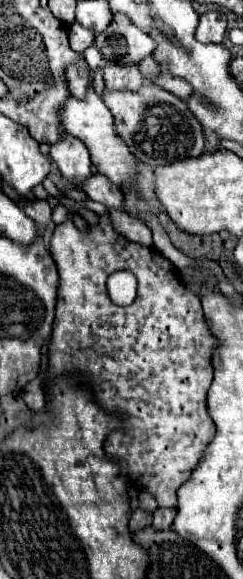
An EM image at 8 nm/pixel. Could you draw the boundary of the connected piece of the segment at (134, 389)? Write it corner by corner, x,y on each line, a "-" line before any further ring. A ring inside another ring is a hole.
68,212
68,220
58,224
52,234
50,252
60,274
56,320
50,342
50,376
54,378
78,370
84,378
92,380
92,392
100,406
114,414
122,414
124,430
114,430
106,438
106,454
122,456
122,460
128,462
130,480
150,490
156,496
158,506
176,506
176,490
190,478
216,432
206,410
206,392
214,372
210,352
216,346
216,338
204,322
200,298
184,286
176,266
156,248
130,242
118,234
112,228
110,216
98,216
96,226
78,230
74,212
-
116,270
130,270
138,278
138,296
130,306
120,308
108,296
106,280

